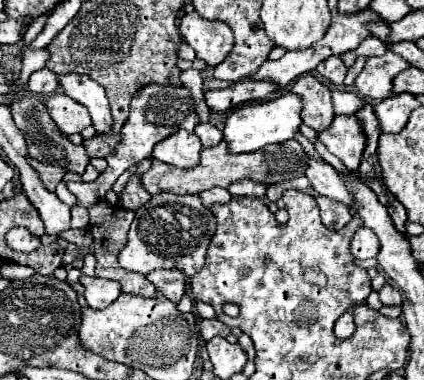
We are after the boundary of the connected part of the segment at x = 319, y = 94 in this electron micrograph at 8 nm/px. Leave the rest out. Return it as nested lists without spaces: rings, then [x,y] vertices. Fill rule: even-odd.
[[[305,74],[293,84],[291,90],[303,96],[303,122],[307,126],[321,132],[333,122],[335,112],[331,104],[331,94],[319,78]]]

